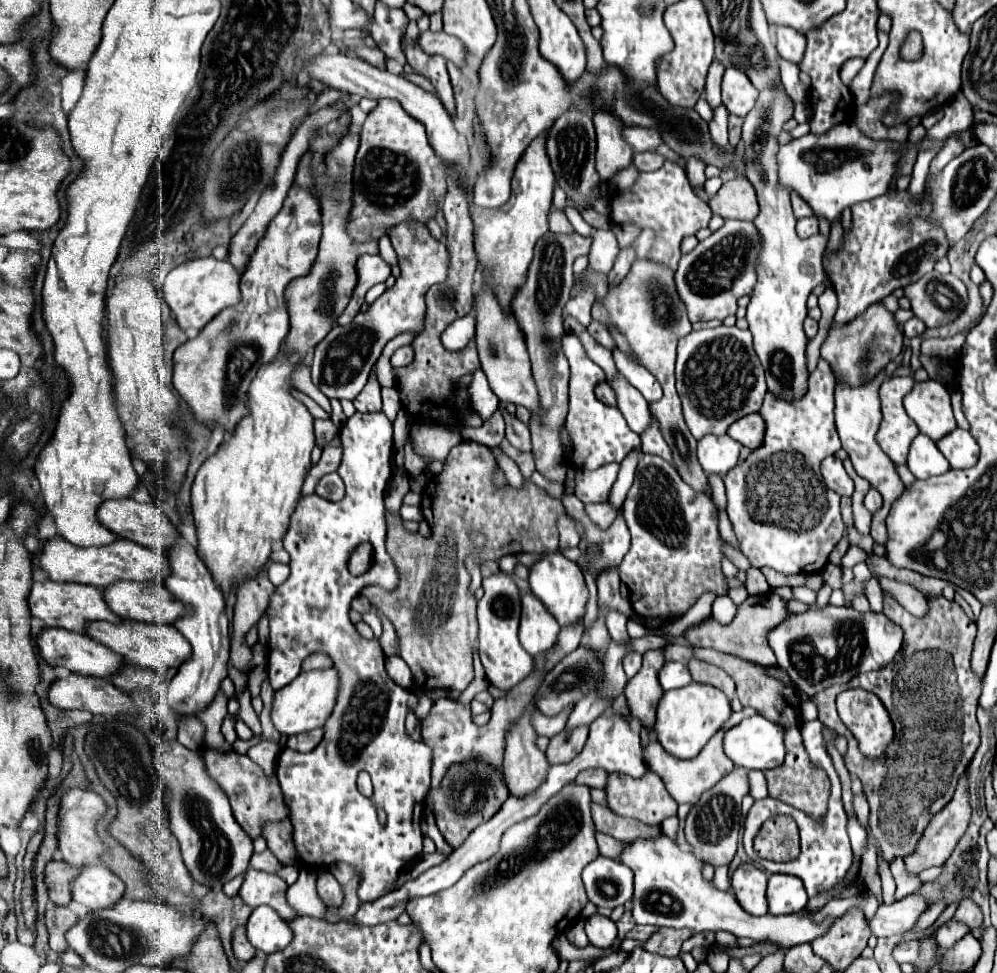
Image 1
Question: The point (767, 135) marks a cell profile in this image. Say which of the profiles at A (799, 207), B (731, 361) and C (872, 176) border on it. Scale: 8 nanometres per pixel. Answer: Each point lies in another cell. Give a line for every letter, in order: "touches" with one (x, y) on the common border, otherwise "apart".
A: touches (792, 208)
B: touches (758, 359)
C: touches (778, 171)

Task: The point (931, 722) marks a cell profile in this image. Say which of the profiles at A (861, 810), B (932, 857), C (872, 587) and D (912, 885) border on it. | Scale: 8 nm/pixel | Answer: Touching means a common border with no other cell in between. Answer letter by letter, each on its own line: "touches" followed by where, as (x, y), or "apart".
A: touches (868, 810)
B: touches (933, 816)
C: touches (883, 601)
D: touches (895, 859)

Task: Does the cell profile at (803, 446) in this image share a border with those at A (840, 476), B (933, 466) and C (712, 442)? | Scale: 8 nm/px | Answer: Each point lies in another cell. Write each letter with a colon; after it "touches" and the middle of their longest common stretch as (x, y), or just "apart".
A: touches (823, 479)
B: apart
C: touches (731, 469)

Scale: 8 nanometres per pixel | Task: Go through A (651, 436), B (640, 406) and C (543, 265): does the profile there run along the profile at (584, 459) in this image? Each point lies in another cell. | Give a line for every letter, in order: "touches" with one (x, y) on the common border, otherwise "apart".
A: touches (640, 441)
B: touches (626, 422)
C: touches (568, 378)

